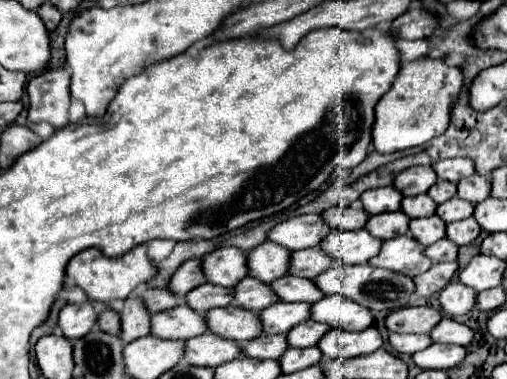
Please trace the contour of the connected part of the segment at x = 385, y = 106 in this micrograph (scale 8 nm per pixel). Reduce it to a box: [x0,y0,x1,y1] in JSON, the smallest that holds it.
[372,56,464,154]

